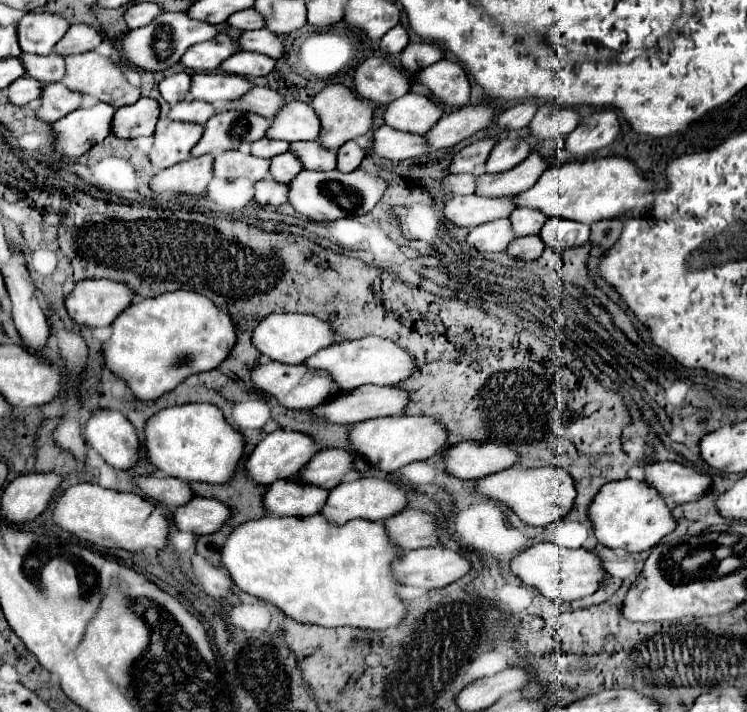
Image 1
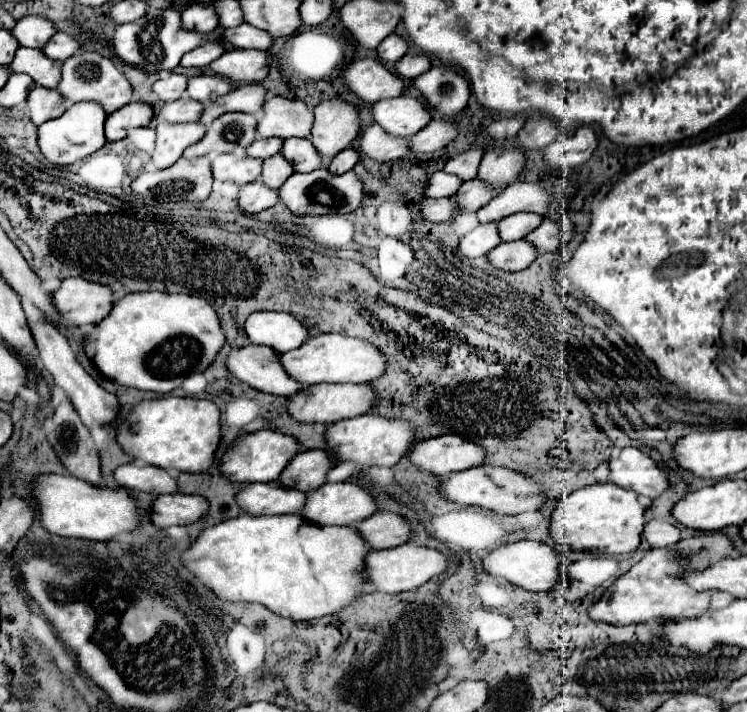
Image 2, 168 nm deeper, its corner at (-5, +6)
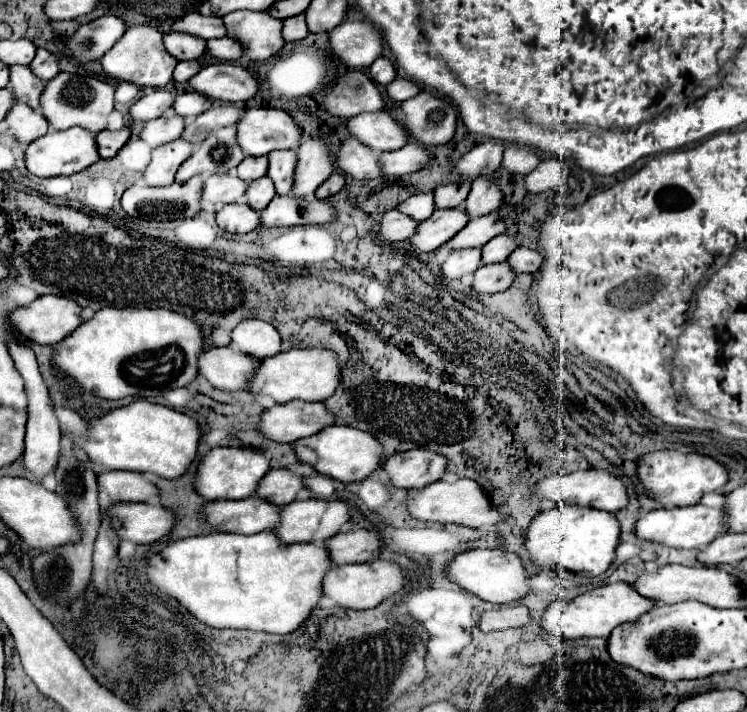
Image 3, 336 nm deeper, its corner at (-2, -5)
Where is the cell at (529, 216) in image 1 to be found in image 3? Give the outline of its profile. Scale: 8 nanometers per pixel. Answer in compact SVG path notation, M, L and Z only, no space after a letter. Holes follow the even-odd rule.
M500 234L494 236L488 244L484 244L482 248L482 262L484 264L496 264L496 262L504 262L520 244L516 242L514 236L510 234Z

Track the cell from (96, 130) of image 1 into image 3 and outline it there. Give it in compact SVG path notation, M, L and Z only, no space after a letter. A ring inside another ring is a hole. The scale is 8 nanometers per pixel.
M72 126L68 130L56 130L40 136L26 148L26 168L40 178L50 178L50 176L70 176L76 174L94 162L100 160L98 154L98 144L96 136L80 126Z

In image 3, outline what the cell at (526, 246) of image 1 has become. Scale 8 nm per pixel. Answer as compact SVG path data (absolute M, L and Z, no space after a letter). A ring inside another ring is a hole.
M498 262L498 264L486 264L480 266L474 272L474 290L484 292L484 294L494 294L510 288L514 282L516 272L508 262Z

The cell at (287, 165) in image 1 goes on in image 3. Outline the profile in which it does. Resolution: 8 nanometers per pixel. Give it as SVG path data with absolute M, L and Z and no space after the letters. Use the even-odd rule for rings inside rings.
M262 176L262 178L248 184L246 202L256 210L264 210L274 196L276 196L276 188L268 176Z

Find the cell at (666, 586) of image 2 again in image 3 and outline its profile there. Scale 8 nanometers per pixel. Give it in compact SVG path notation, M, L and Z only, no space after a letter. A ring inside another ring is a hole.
M630 582L606 584L602 588L596 588L592 592L586 592L582 596L574 598L572 602L564 602L564 600L552 602L542 616L542 628L546 628L548 632L552 632L554 636L564 638L564 640L594 638L594 636L606 638L618 624L638 620L642 614L650 612L654 608L654 604L656 604L654 600L640 596L640 592L636 592L634 584L630 584Z

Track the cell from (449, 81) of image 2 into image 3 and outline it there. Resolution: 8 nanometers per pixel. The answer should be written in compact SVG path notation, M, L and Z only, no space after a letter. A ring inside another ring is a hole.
M430 90L418 92L414 98L402 102L408 132L424 146L438 146L452 140L456 132L456 106L438 98Z

